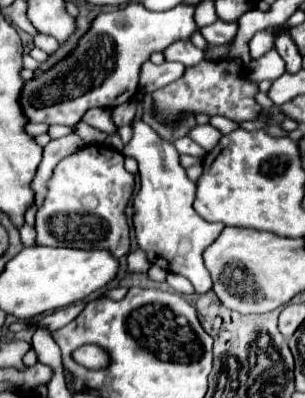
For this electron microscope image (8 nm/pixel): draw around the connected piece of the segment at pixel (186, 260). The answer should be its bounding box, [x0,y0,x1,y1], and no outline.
[123,118,223,294]

